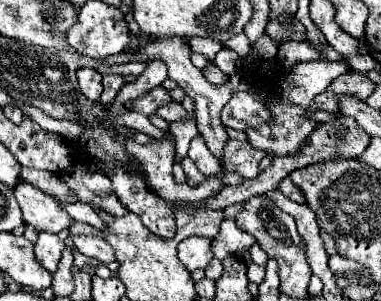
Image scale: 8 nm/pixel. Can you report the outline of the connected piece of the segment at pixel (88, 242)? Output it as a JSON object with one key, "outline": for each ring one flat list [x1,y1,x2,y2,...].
{"outline":[[75,236,73,242,75,242,75,248,81,254,85,254,89,258,97,258,105,266,111,264,111,262,115,262,115,250,103,238,95,238,95,236]]}

